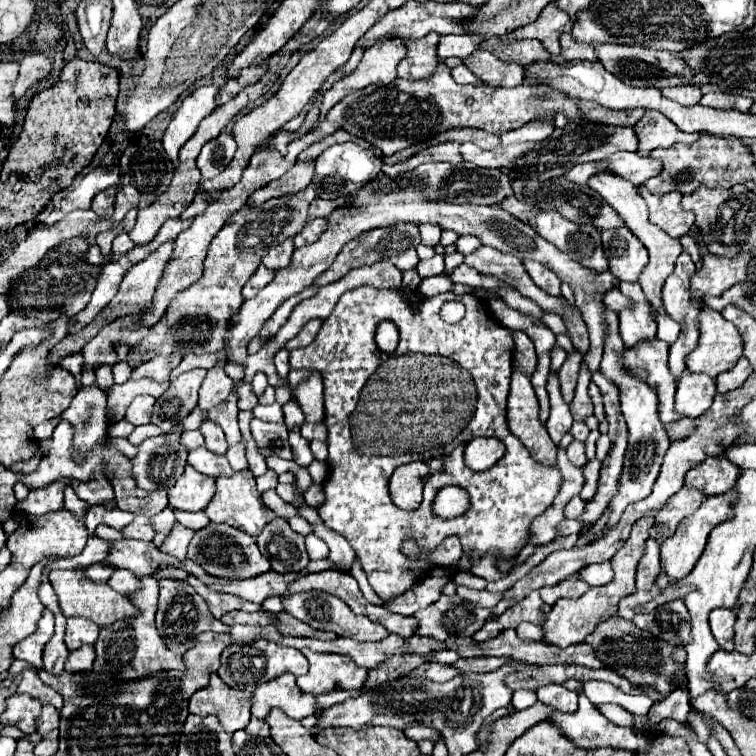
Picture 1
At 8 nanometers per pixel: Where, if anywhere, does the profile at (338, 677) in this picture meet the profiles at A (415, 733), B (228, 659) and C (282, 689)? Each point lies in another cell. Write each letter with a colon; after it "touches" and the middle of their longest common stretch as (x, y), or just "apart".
A: apart
B: touches (307, 661)
C: touches (303, 691)

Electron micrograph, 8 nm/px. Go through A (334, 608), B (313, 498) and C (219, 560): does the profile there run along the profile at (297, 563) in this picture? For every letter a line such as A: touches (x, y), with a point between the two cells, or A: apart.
A: apart
B: apart
C: touches (262, 553)

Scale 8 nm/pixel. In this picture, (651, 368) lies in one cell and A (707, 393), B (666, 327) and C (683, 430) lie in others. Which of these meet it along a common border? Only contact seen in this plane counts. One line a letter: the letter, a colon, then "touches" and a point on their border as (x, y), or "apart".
A: touches (674, 400)
B: touches (663, 341)
C: touches (672, 422)

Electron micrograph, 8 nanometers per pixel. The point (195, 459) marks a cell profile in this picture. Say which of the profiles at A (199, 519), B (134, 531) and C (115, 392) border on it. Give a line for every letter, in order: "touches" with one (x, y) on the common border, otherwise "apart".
A: apart
B: apart
C: apart

